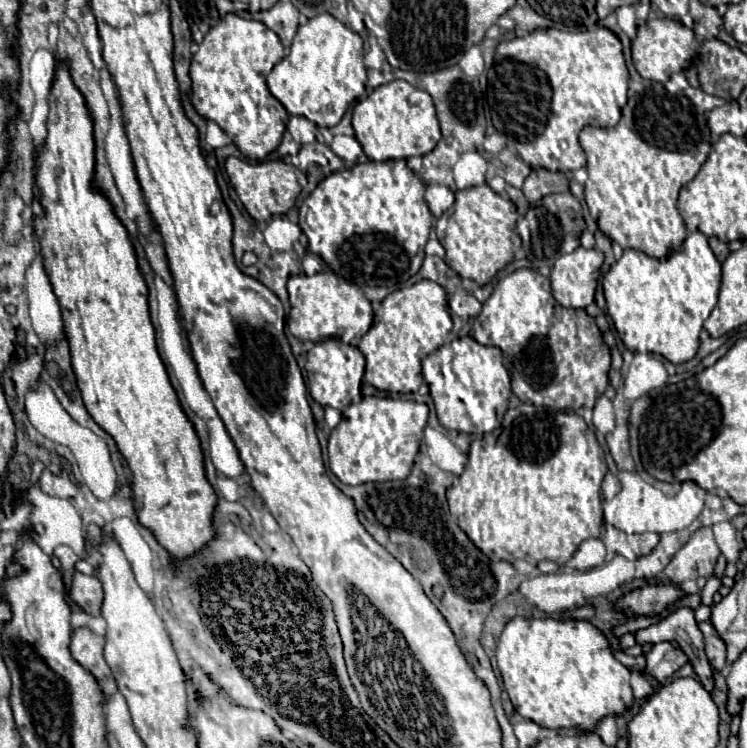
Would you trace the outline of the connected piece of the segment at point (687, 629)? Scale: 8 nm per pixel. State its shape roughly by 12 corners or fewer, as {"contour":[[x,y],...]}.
{"contour":[[678,607],[640,629],[636,643],[676,641],[700,683],[712,691],[712,667],[694,609]]}

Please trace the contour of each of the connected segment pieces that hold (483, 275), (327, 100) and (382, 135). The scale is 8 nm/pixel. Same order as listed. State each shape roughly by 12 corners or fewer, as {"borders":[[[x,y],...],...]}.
{"borders":[[[488,185],[456,191],[436,233],[446,263],[486,285],[522,245]],[[298,27],[266,83],[290,115],[340,123],[366,91],[362,37]],[[402,79],[352,111],[370,161],[440,141],[432,97]]]}

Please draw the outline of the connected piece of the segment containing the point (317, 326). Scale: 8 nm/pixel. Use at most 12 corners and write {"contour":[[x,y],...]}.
{"contour":[[332,271],[288,279],[300,341],[358,341],[372,325],[360,287]]}

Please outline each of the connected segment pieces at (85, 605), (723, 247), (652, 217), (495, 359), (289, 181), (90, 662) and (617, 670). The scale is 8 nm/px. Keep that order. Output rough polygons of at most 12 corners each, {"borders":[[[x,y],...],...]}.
{"borders":[[[76,571],[70,597],[100,617],[104,601],[98,577]],[[718,237],[708,243],[720,263],[730,255],[728,245]],[[658,81],[584,127],[600,231],[656,259],[688,229],[678,191],[712,149]],[[460,337],[422,361],[438,421],[500,427],[511,377],[498,347]],[[226,159],[254,221],[294,207],[307,177],[290,163]],[[78,627],[72,657],[102,685],[114,691],[112,671],[104,661],[104,637]],[[514,617],[496,659],[514,709],[594,729],[634,705],[588,621]]]}

